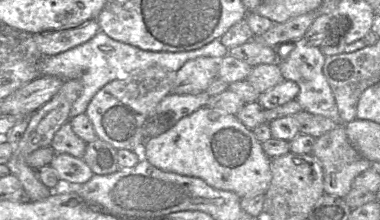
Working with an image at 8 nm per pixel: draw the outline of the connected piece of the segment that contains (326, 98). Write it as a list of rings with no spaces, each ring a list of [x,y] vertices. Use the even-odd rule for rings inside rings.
[[[304,38],[284,42],[276,47],[275,64],[281,70],[285,80],[291,80],[299,86],[296,100],[303,111],[327,117],[339,125],[344,125],[331,87],[323,74],[323,65],[326,56],[319,47],[310,46]]]

